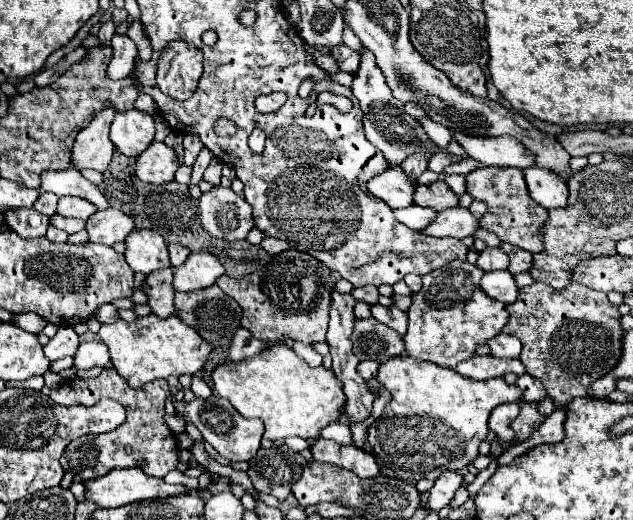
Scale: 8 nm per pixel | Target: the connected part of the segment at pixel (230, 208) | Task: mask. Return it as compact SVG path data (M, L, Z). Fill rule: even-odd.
M215 186L205 192L199 198L199 210L203 230L219 240L239 242L245 240L249 230L255 228L251 206L231 188Z

